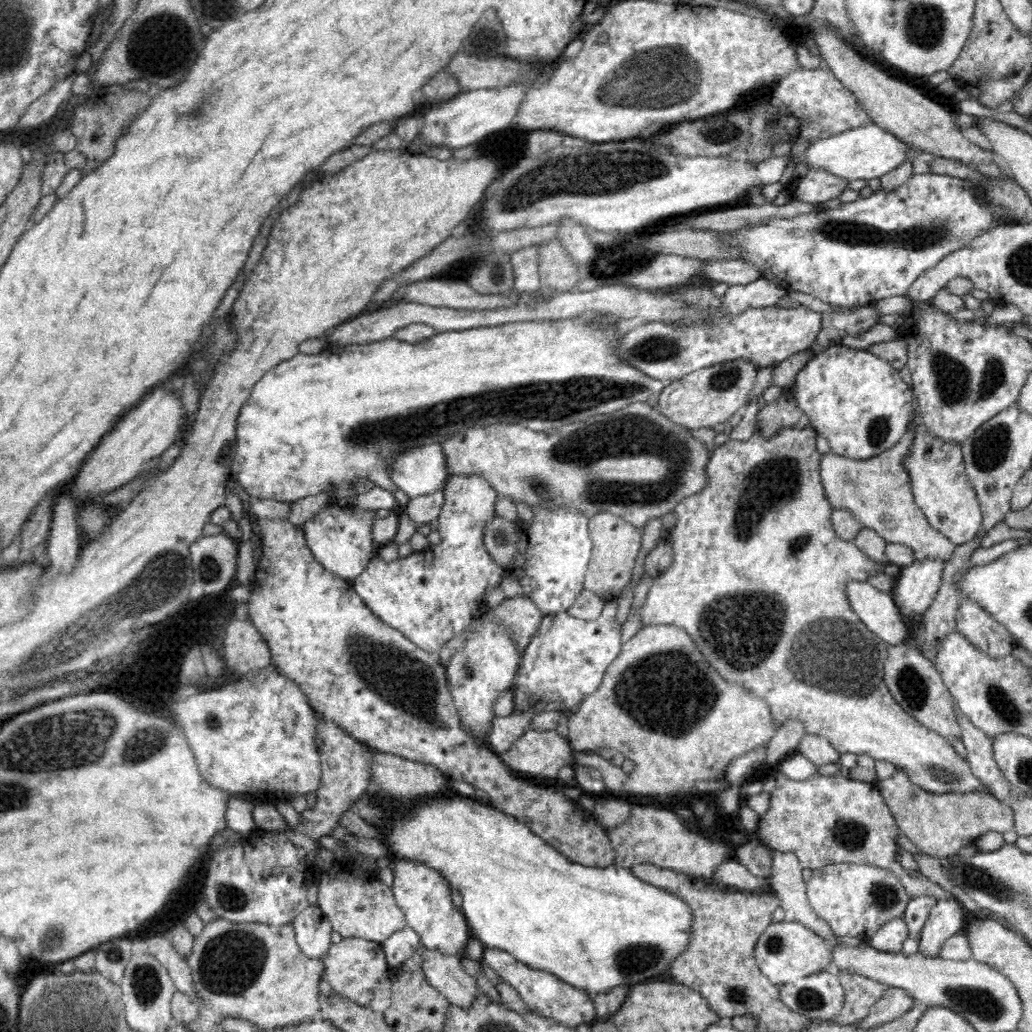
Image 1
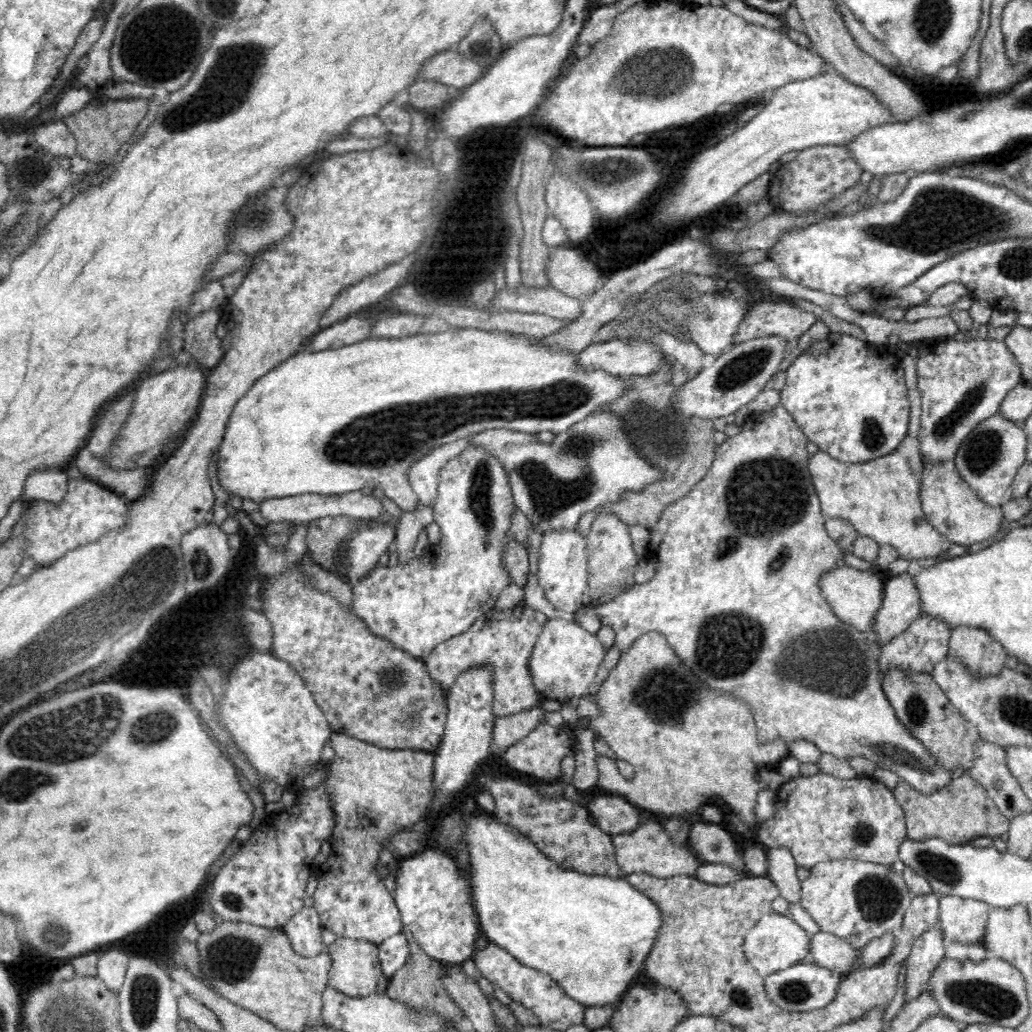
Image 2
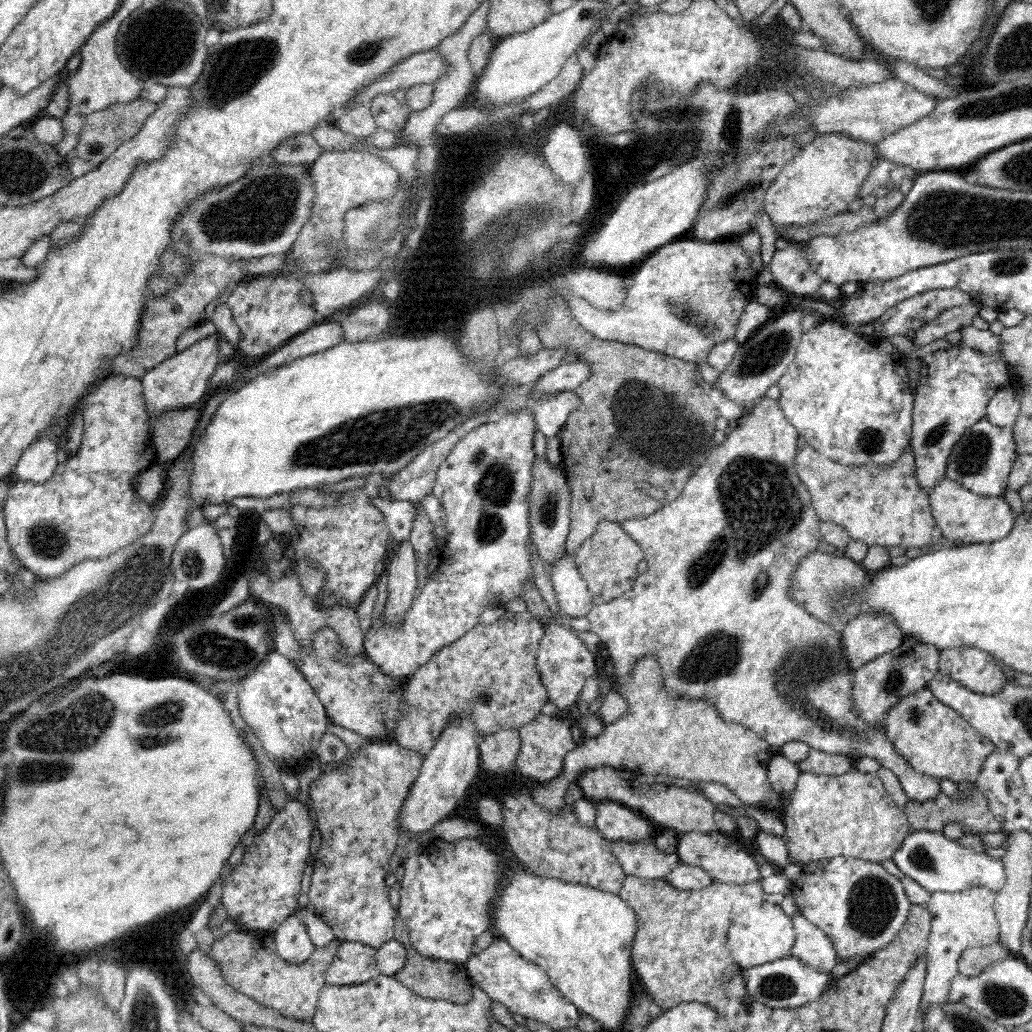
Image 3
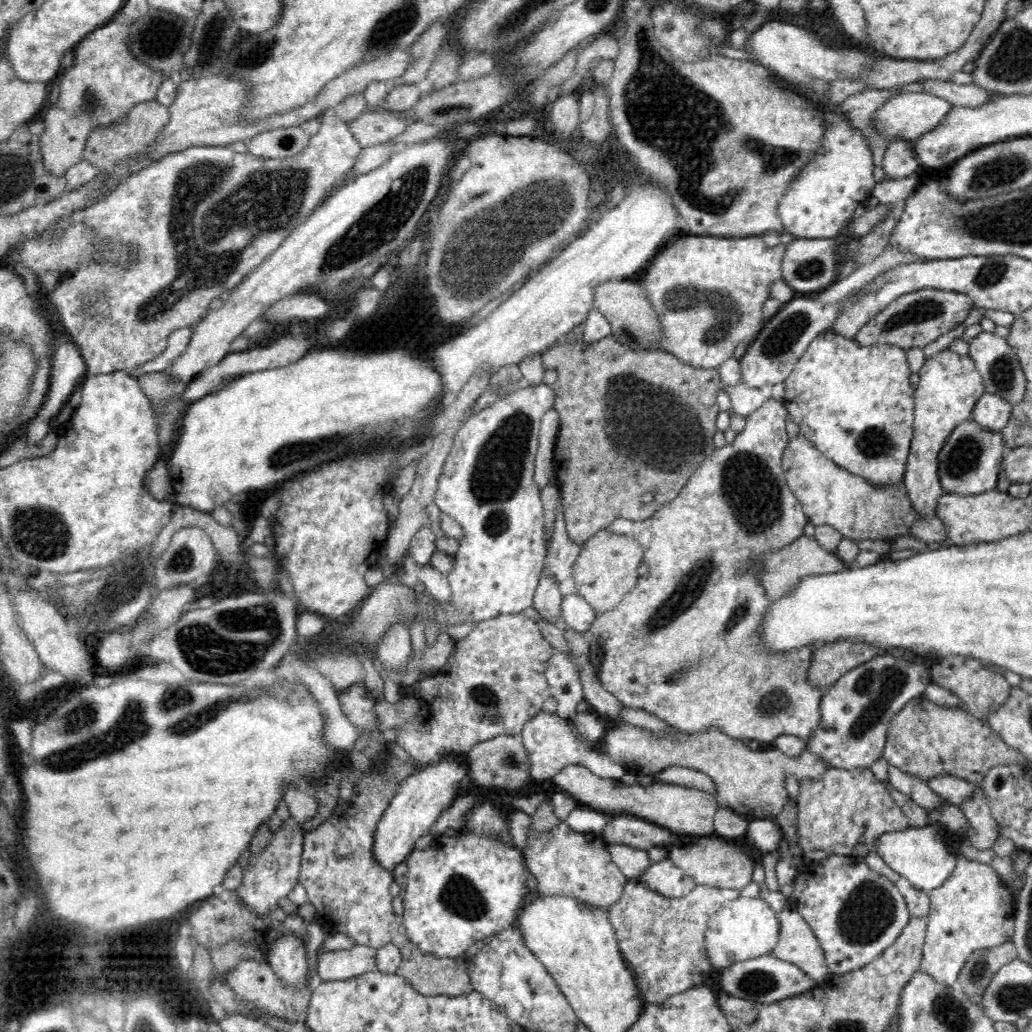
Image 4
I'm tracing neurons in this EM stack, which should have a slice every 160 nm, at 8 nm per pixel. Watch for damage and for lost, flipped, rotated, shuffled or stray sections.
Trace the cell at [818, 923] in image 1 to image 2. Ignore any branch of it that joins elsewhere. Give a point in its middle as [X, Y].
[783, 867]

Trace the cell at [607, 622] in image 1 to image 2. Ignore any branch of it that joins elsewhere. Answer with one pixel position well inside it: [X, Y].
[566, 657]

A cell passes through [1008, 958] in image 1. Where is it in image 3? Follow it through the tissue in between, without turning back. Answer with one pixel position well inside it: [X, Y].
[1013, 903]

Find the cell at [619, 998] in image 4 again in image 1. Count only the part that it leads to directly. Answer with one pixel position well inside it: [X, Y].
[598, 929]

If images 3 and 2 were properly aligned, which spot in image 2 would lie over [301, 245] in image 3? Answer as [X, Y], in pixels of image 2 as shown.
[301, 245]

